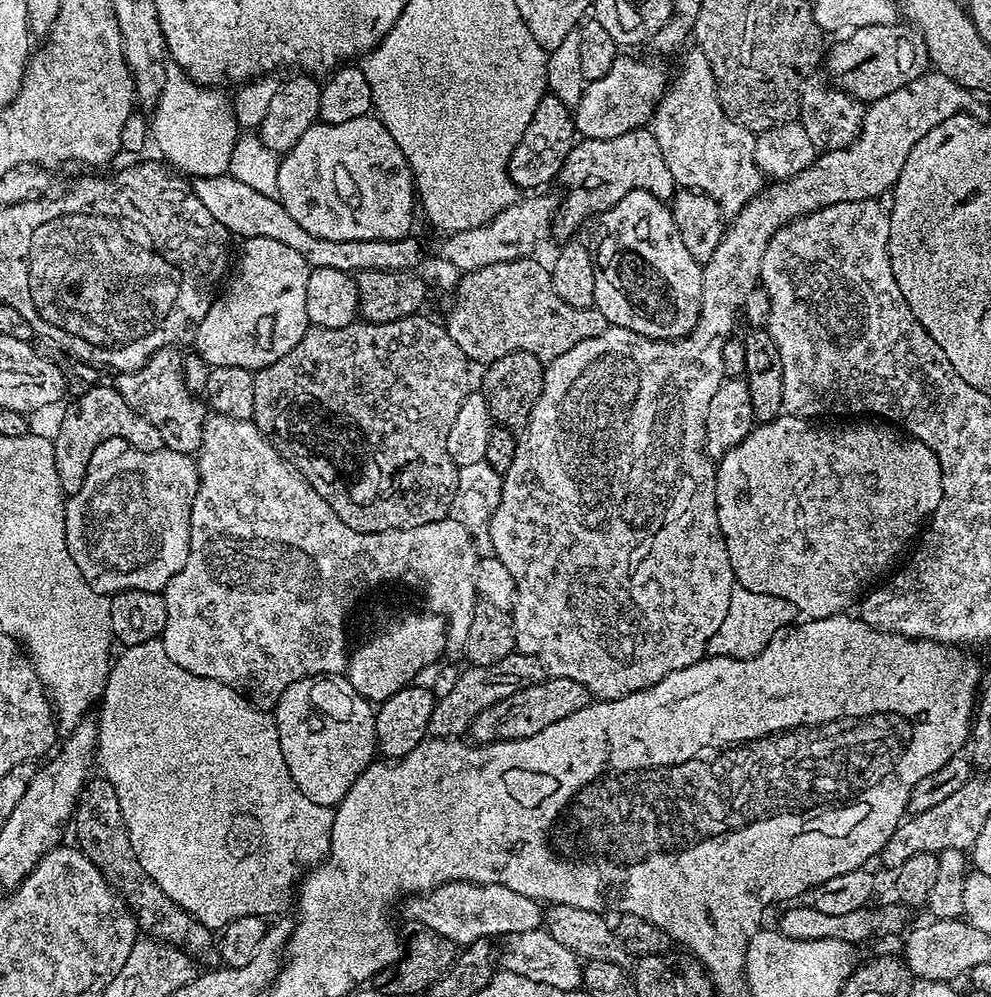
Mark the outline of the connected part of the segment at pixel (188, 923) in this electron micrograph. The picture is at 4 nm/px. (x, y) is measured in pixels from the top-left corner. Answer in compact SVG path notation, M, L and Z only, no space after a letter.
M103 778L89 779L80 792L80 801L70 821L70 832L76 835L75 847L90 862L94 862L102 878L119 896L121 902L128 907L136 927L145 937L159 940L170 947L180 948L193 961L208 960L218 952L217 945L210 937L210 929L198 922L188 912L184 912L158 885L142 870L142 862L138 862L138 854L134 854L134 846L130 846L130 838L126 830L126 822L122 818L122 810L118 806L117 795L108 780Z

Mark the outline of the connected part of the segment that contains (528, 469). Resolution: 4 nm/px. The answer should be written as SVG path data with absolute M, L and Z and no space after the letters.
M929 70L914 82L902 86L902 90L894 90L894 94L886 94L886 98L871 101L864 113L860 137L853 144L846 148L821 151L815 163L802 170L802 174L791 176L789 180L769 183L737 216L731 217L724 229L724 237L718 242L708 263L703 265L700 317L689 336L683 336L681 340L651 340L642 334L634 334L634 330L609 326L605 332L598 334L598 338L586 338L586 342L578 342L574 350L566 350L566 354L554 358L545 367L542 394L538 402L534 402L526 431L519 437L510 470L502 474L497 509L486 523L488 540L492 543L491 555L500 560L502 566L506 566L516 587L516 601L512 604L510 615L516 652L519 655L534 658L549 677L581 683L589 695L600 702L618 700L641 692L644 688L654 686L671 672L688 668L705 659L710 638L718 634L718 626L722 626L722 618L726 618L726 610L730 610L730 594L734 587L730 554L718 526L716 469L704 449L706 406L710 406L710 398L714 398L718 386L726 379L722 370L722 346L726 346L728 339L734 335L735 328L732 327L736 324L736 315L737 318L741 315L747 295L760 284L766 246L771 240L775 240L781 228L791 224L793 220L818 211L819 208L838 202L876 200L883 192L884 195L891 193L902 174L902 166L906 166L906 158L910 158L910 150L914 150L914 146L918 146L918 142L926 138L926 134L930 134L930 130L938 126L938 122L946 122L948 116L957 116L959 112L968 112L972 100L973 93L967 88L946 78L946 74Z

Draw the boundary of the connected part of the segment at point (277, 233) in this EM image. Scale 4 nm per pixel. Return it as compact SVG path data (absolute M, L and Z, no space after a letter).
M231 176L198 178L190 188L200 208L212 220L213 225L238 236L240 240L250 238L271 238L293 250L307 267L311 269L336 269L338 272L355 274L357 272L404 272L415 271L416 242L412 236L400 240L355 240L348 243L336 243L333 240L318 240L304 230L281 206L279 199L266 197L251 190Z

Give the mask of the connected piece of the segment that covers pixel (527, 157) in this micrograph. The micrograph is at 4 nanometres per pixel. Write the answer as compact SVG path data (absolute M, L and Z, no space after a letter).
M546 94L540 100L538 108L534 110L534 115L530 118L525 133L510 156L508 173L517 189L523 191L526 189L528 190L526 192L530 192L541 189L538 187L544 186L552 180L554 182L559 177L561 166L575 143L575 119L572 117L571 111L562 105L558 98Z

